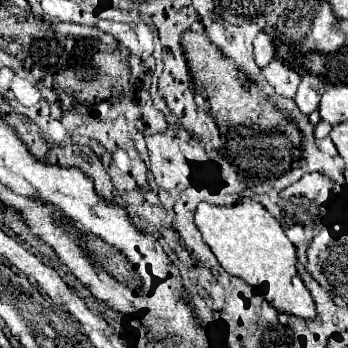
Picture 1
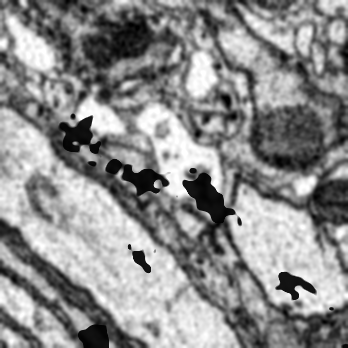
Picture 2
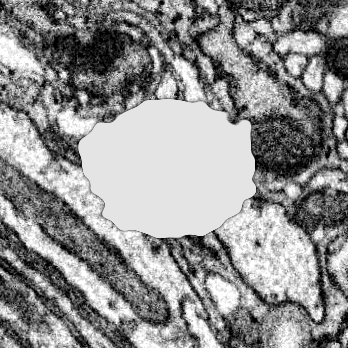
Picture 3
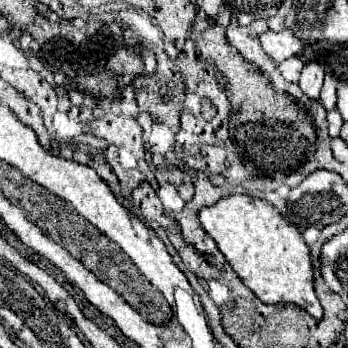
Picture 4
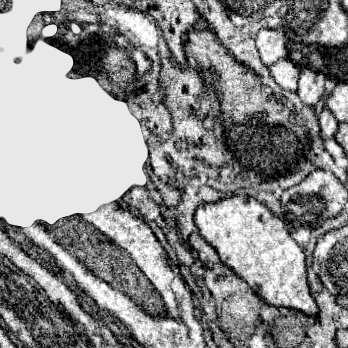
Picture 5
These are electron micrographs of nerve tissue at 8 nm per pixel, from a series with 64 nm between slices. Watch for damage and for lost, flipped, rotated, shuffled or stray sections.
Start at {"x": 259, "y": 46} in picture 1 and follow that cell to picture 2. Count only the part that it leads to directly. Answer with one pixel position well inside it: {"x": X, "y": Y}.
{"x": 336, "y": 30}

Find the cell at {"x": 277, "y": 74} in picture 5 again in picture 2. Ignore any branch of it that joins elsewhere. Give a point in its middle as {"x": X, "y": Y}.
{"x": 305, "y": 36}

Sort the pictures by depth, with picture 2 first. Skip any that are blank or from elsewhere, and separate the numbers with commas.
2, 3, 4, 5, 1

